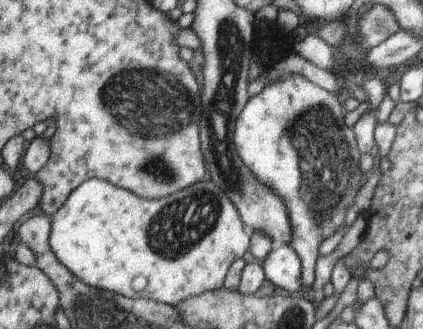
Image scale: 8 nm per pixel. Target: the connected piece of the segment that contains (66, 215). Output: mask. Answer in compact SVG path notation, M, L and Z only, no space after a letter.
M93 177L75 188L60 210L51 216L48 243L57 260L86 285L132 299L176 305L189 297L220 289L229 265L247 250L249 236L241 228L236 205L227 198L208 178L173 196L143 200L109 181Z

